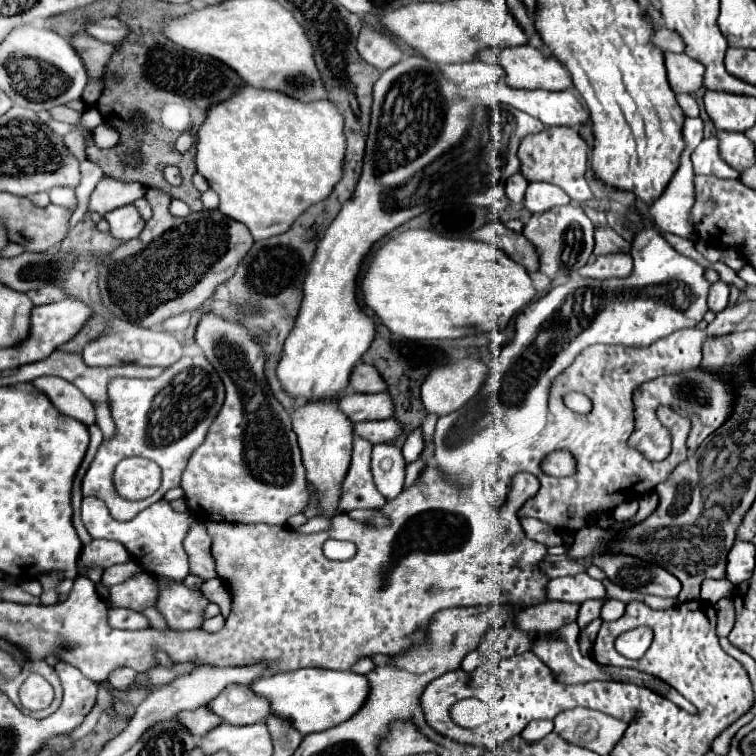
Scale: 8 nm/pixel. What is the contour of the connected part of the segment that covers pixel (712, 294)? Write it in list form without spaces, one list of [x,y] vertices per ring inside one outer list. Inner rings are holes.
[[[723,280],[711,284],[711,288],[709,288],[709,298],[707,298],[709,310],[713,310],[715,314],[721,312],[721,310],[727,306],[727,298],[729,298],[729,286],[727,286]]]

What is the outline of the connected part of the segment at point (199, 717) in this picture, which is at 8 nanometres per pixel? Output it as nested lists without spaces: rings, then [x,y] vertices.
[[[207,706],[197,708],[197,710],[191,710],[191,712],[177,714],[177,718],[181,718],[181,722],[185,722],[185,726],[189,726],[189,732],[195,734],[195,736],[203,736],[213,726],[221,724],[221,718],[217,718],[211,710],[207,710]]]

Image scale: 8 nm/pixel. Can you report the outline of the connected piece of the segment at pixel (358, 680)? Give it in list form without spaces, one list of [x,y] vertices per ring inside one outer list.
[[[301,668],[293,672],[279,672],[273,676],[263,676],[251,684],[251,690],[269,700],[271,714],[287,720],[297,732],[311,734],[333,728],[353,716],[365,702],[369,686],[367,678],[351,670],[337,672],[327,668]]]

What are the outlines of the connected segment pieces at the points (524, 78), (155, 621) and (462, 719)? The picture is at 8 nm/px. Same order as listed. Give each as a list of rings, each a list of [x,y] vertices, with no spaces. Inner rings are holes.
[[[525,44],[525,46],[515,46],[515,48],[505,48],[505,50],[493,50],[493,48],[483,48],[477,54],[479,60],[489,62],[489,64],[499,64],[505,70],[503,82],[513,86],[513,88],[543,88],[543,90],[567,90],[571,88],[571,78],[569,72],[559,64],[555,56],[543,54],[539,48]]]
[[[149,606],[149,608],[141,610],[141,614],[143,614],[143,616],[147,616],[147,620],[149,620],[149,624],[151,624],[153,628],[167,628],[165,620],[161,618],[161,614],[159,614],[153,606]]]
[[[461,700],[451,710],[451,718],[463,728],[467,728],[467,720],[475,714],[487,714],[487,706],[479,700]]]

